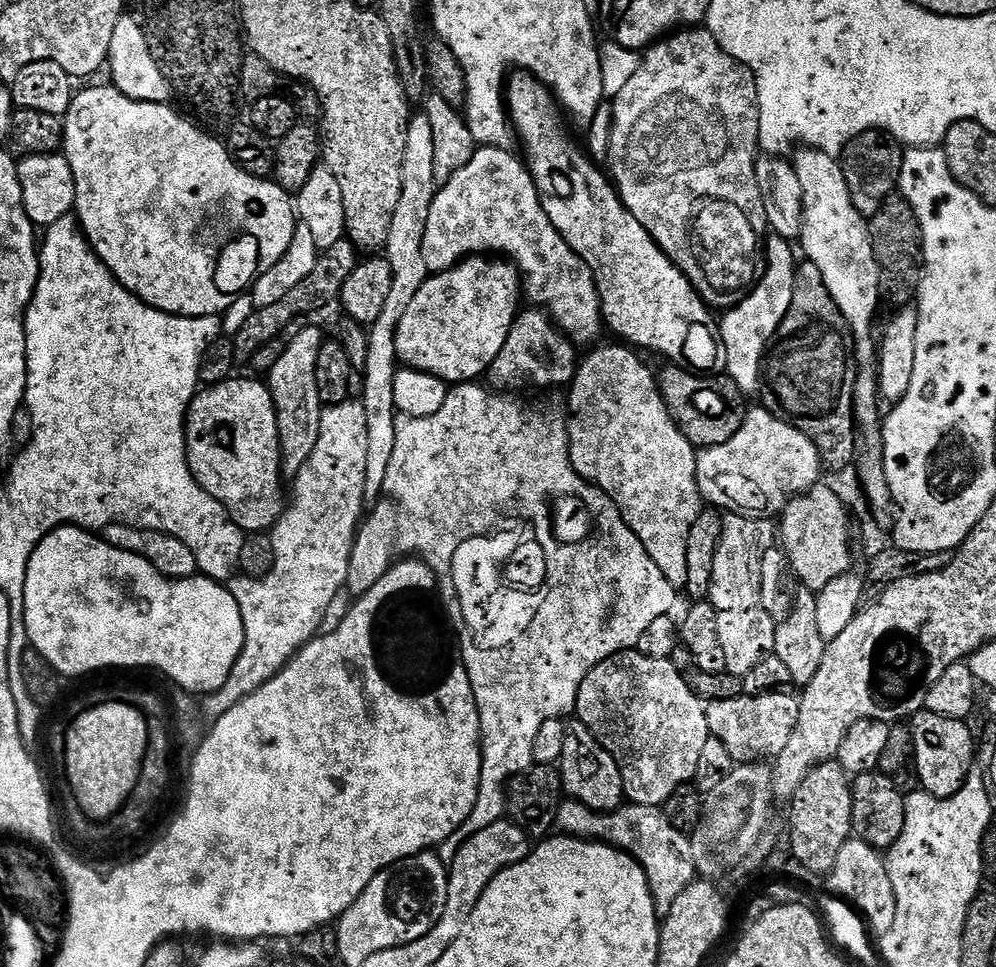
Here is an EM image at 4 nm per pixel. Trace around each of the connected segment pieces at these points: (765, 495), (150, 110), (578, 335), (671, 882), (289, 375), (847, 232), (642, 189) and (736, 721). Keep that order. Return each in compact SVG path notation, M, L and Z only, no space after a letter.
M756 408L753 412L751 409L745 415L738 434L734 434L730 442L722 442L722 446L697 451L698 486L705 501L713 509L723 510L734 516L744 516L748 520L772 520L783 513L791 500L821 483L822 465L814 442L810 442L810 438L806 438L806 434L798 431L793 424L787 424L780 419L775 411L765 408Z
M111 86L84 88L81 92L79 89L73 95L72 105L62 118L64 121L62 155L70 162L70 170L74 170L74 182L76 183L74 215L79 223L80 231L88 240L88 245L96 251L101 262L112 271L118 283L126 290L130 290L130 294L137 296L142 303L162 310L171 316L220 316L234 304L239 296L247 293L256 283L256 279L262 274L266 274L266 270L278 266L278 262L290 250L296 233L298 217L293 197L289 193L283 192L276 185L275 179L263 180L246 174L246 170L242 170L230 158L223 139L215 140L208 133L211 131L197 126L187 115L179 116L172 107L171 103L155 104L154 102L131 100L126 98L126 94L122 94Z
M480 146L470 158L470 162L462 166L462 170L458 170L447 182L439 185L434 202L430 206L430 218L426 218L426 238L422 238L422 258L426 258L429 273L435 274L450 270L462 260L485 254L499 254L516 265L516 271L522 277L523 299L529 305L547 312L552 318L552 323L573 344L591 345L601 339L600 295L596 289L594 274L590 266L586 266L586 262L582 262L582 258L574 254L574 250L570 250L562 234L554 230L554 222L546 218L546 210L542 210L542 202L538 198L525 161L519 155L501 148Z
M564 798L558 806L556 828L563 835L577 836L579 840L599 840L602 844L620 848L632 855L650 882L656 915L661 918L670 914L670 906L674 906L674 901L681 896L682 890L686 890L686 886L697 879L689 833L674 827L663 807L625 802L612 812L592 812L590 806Z
M305 326L302 334L298 334L290 346L286 346L282 358L274 362L274 370L266 374L266 383L274 398L274 410L278 418L280 463L283 475L288 478L295 478L302 466L310 462L310 454L314 454L314 446L318 442L322 411L318 398L318 354L325 339L325 333L320 333L312 326Z
M801 147L795 156L804 203L804 228L800 231L799 243L804 244L804 252L808 255L805 257L822 270L826 290L830 290L830 298L834 298L838 310L846 318L854 341L854 359L858 369L854 409L856 423L861 429L879 429L882 414L878 408L878 340L872 337L872 323L882 301L882 273L880 263L876 261L876 245L868 232L869 221L854 206L850 186L846 186L843 163L837 157L806 147Z
M700 30L677 31L675 34L669 35L663 42L649 47L640 63L638 74L634 74L634 78L630 78L630 82L626 82L626 86L622 86L622 94L618 94L611 101L612 133L610 134L607 165L610 169L612 168L610 176L614 181L616 191L620 193L620 200L626 206L626 210L630 210L630 214L634 214L634 218L638 218L638 222L642 222L642 226L654 238L654 242L678 266L678 270L682 270L682 274L691 282L694 290L704 299L709 308L727 310L733 308L736 303L728 296L726 290L716 286L716 196L736 200L736 204L740 208L744 208L748 214L760 218L763 232L769 231L766 210L762 206L762 202L752 204L756 195L758 198L762 198L756 177L756 162L762 152L760 147L760 103L758 102L756 79L752 71L742 62L730 58L730 54L726 54L726 50L722 50L722 46L718 46L718 42L712 37L711 32L696 31Z
M787 691L767 692L765 696L735 696L729 700L713 700L707 705L708 730L711 736L718 738L718 742L726 745L730 750L730 758L736 760L737 765L758 764L771 761L786 750L786 742L790 742L790 734L794 734L794 726L798 726L800 701Z

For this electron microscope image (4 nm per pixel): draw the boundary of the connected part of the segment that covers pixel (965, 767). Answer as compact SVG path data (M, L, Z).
M927 710L916 713L910 720L912 745L916 755L916 779L929 797L948 800L964 788L978 760L978 740L972 737L969 725L963 720L942 718Z

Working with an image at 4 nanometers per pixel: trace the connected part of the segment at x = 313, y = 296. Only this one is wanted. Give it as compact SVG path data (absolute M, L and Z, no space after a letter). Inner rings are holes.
M347 238L334 242L334 246L323 249L316 263L316 269L312 271L310 278L302 278L302 282L298 282L298 286L294 286L294 290L290 290L290 294L286 294L286 298L274 302L274 306L266 306L250 315L246 326L243 326L234 338L237 353L241 357L251 358L262 345L270 342L278 334L282 334L282 330L286 326L290 326L290 322L308 318L311 312L320 312L327 304L335 305L342 286L346 286L346 278L350 278L350 274L354 274L357 263L358 249Z

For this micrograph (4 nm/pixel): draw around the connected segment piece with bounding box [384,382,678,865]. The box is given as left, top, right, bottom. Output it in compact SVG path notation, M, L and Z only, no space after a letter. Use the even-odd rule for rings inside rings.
M469 382L455 385L449 391L446 402L442 405L442 410L438 410L438 414L430 414L430 418L408 418L397 415L394 454L390 458L390 470L386 470L386 482L384 483L387 495L395 499L396 509L398 510L398 542L396 547L405 557L423 560L435 574L440 596L444 599L444 607L448 609L449 621L456 633L456 639L460 642L460 653L464 659L464 669L468 671L470 686L474 690L474 698L480 715L480 753L482 754L480 793L470 818L466 818L466 822L458 831L450 834L448 841L439 845L438 855L440 861L447 865L451 865L457 850L467 840L474 838L474 834L478 834L478 830L486 830L486 826L505 819L506 789L513 778L523 776L532 767L534 763L534 738L538 735L542 722L571 717L575 713L578 690L582 686L586 674L590 674L590 670L594 670L594 666L598 666L598 662L602 662L619 652L635 649L636 643L639 642L648 627L658 618L669 615L673 611L671 608L675 606L676 596L678 596L678 589L666 580L665 575L654 564L654 560L647 556L645 546L635 536L630 526L623 521L622 514L616 509L615 503L609 500L606 493L601 492L596 486L583 480L575 472L567 451L556 452L556 448L552 443L555 440L563 441L566 436L565 429L561 427L566 420L565 413L560 413L552 404L542 405L540 412L527 412L518 401L507 400L504 396L507 395L497 394L495 391L485 387L483 383ZM494 530L502 530L502 532L510 532L510 534L518 536L516 552L522 546L534 544L546 556L546 580L542 580L540 584L534 586L534 600L536 600L534 608L502 606L502 592L498 592L498 580L500 580L500 586L508 586L508 580L504 576L504 570L500 570L500 568L498 568L498 576L496 576L496 566L498 566L496 552L490 552L488 554L490 558L484 552L482 574L468 574L468 584L464 584L464 580L460 582L456 578L456 572L452 572L452 568L456 566L456 548L460 548L462 544L470 542L476 536L484 536L484 534L490 534ZM480 586L486 586L486 590L496 590L494 596L498 596L498 598L492 598L490 592L484 592L484 598L476 596L476 592L468 592L468 590L478 590Z

